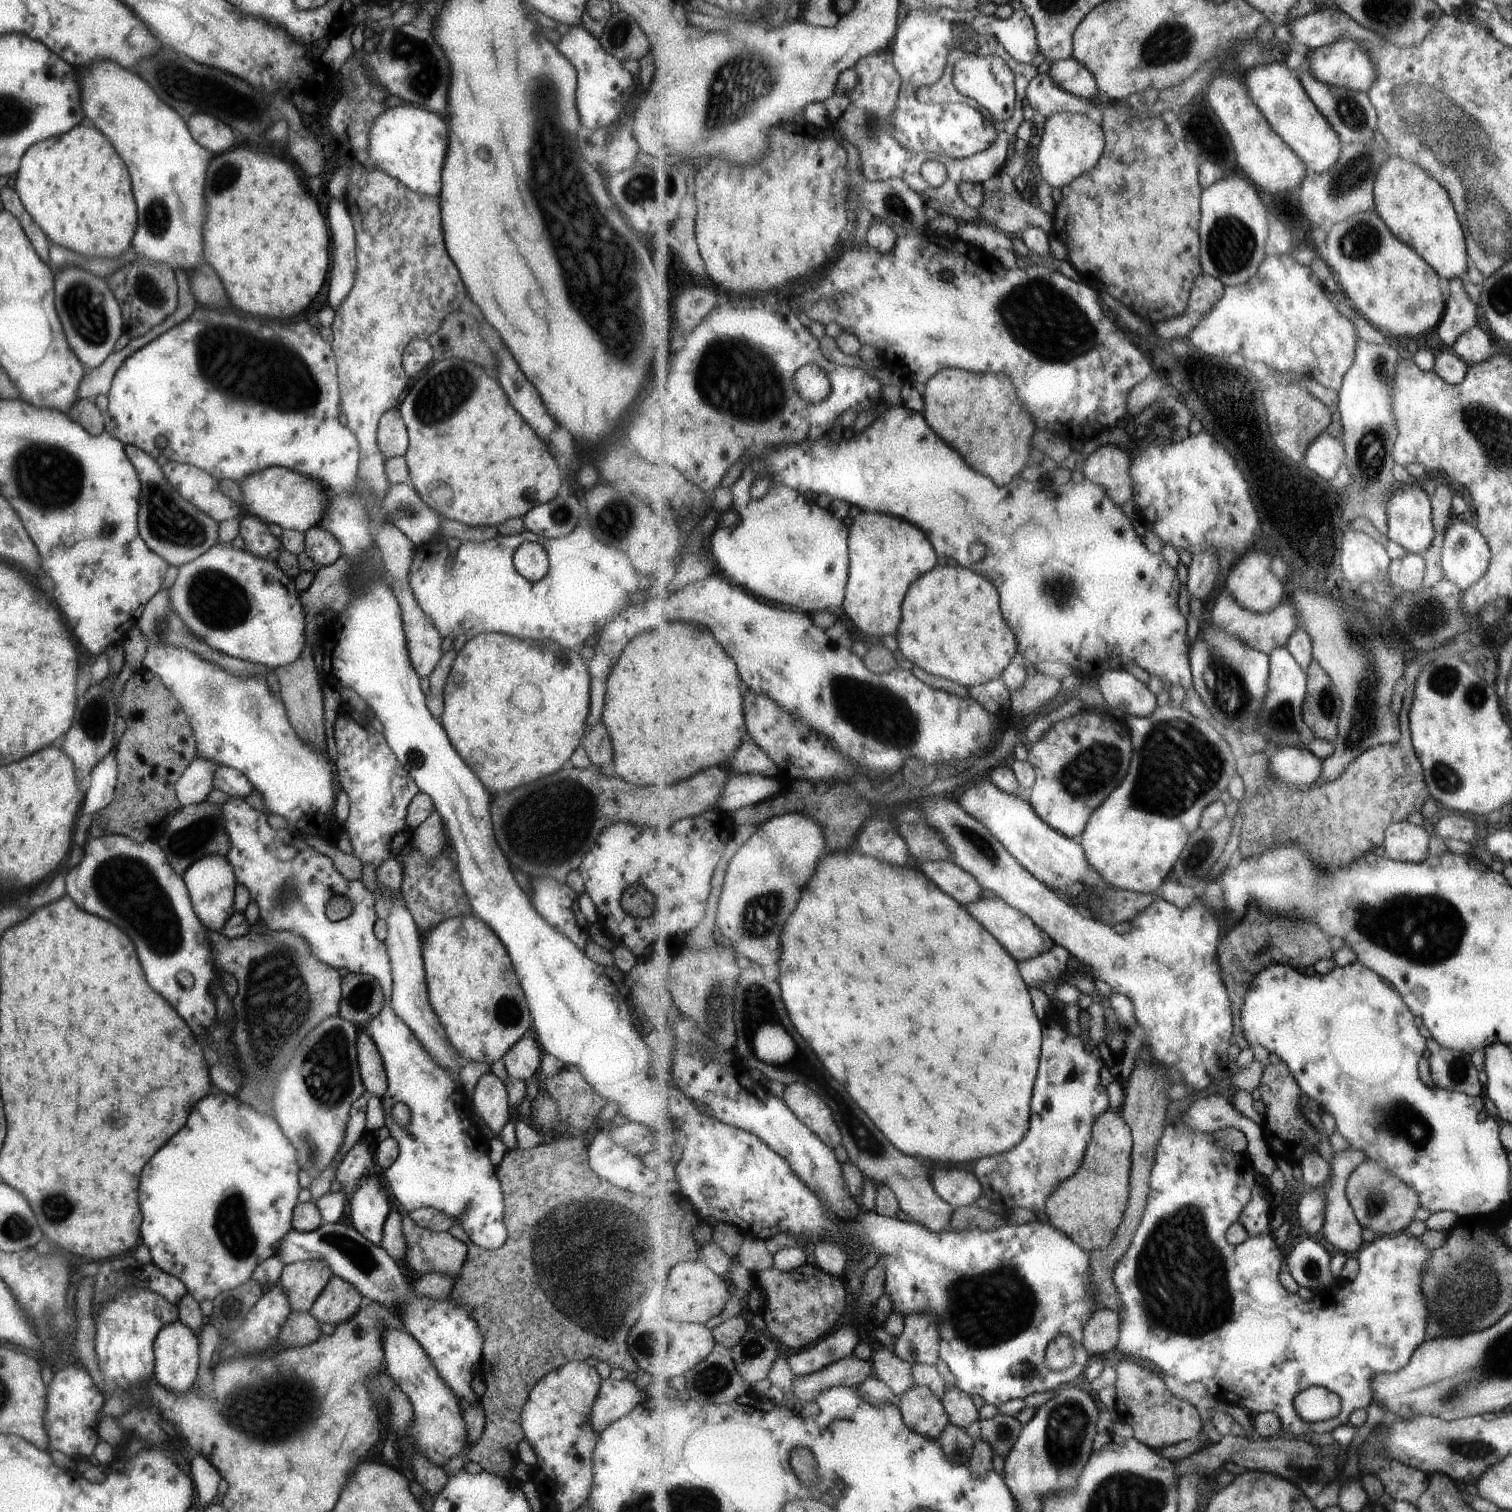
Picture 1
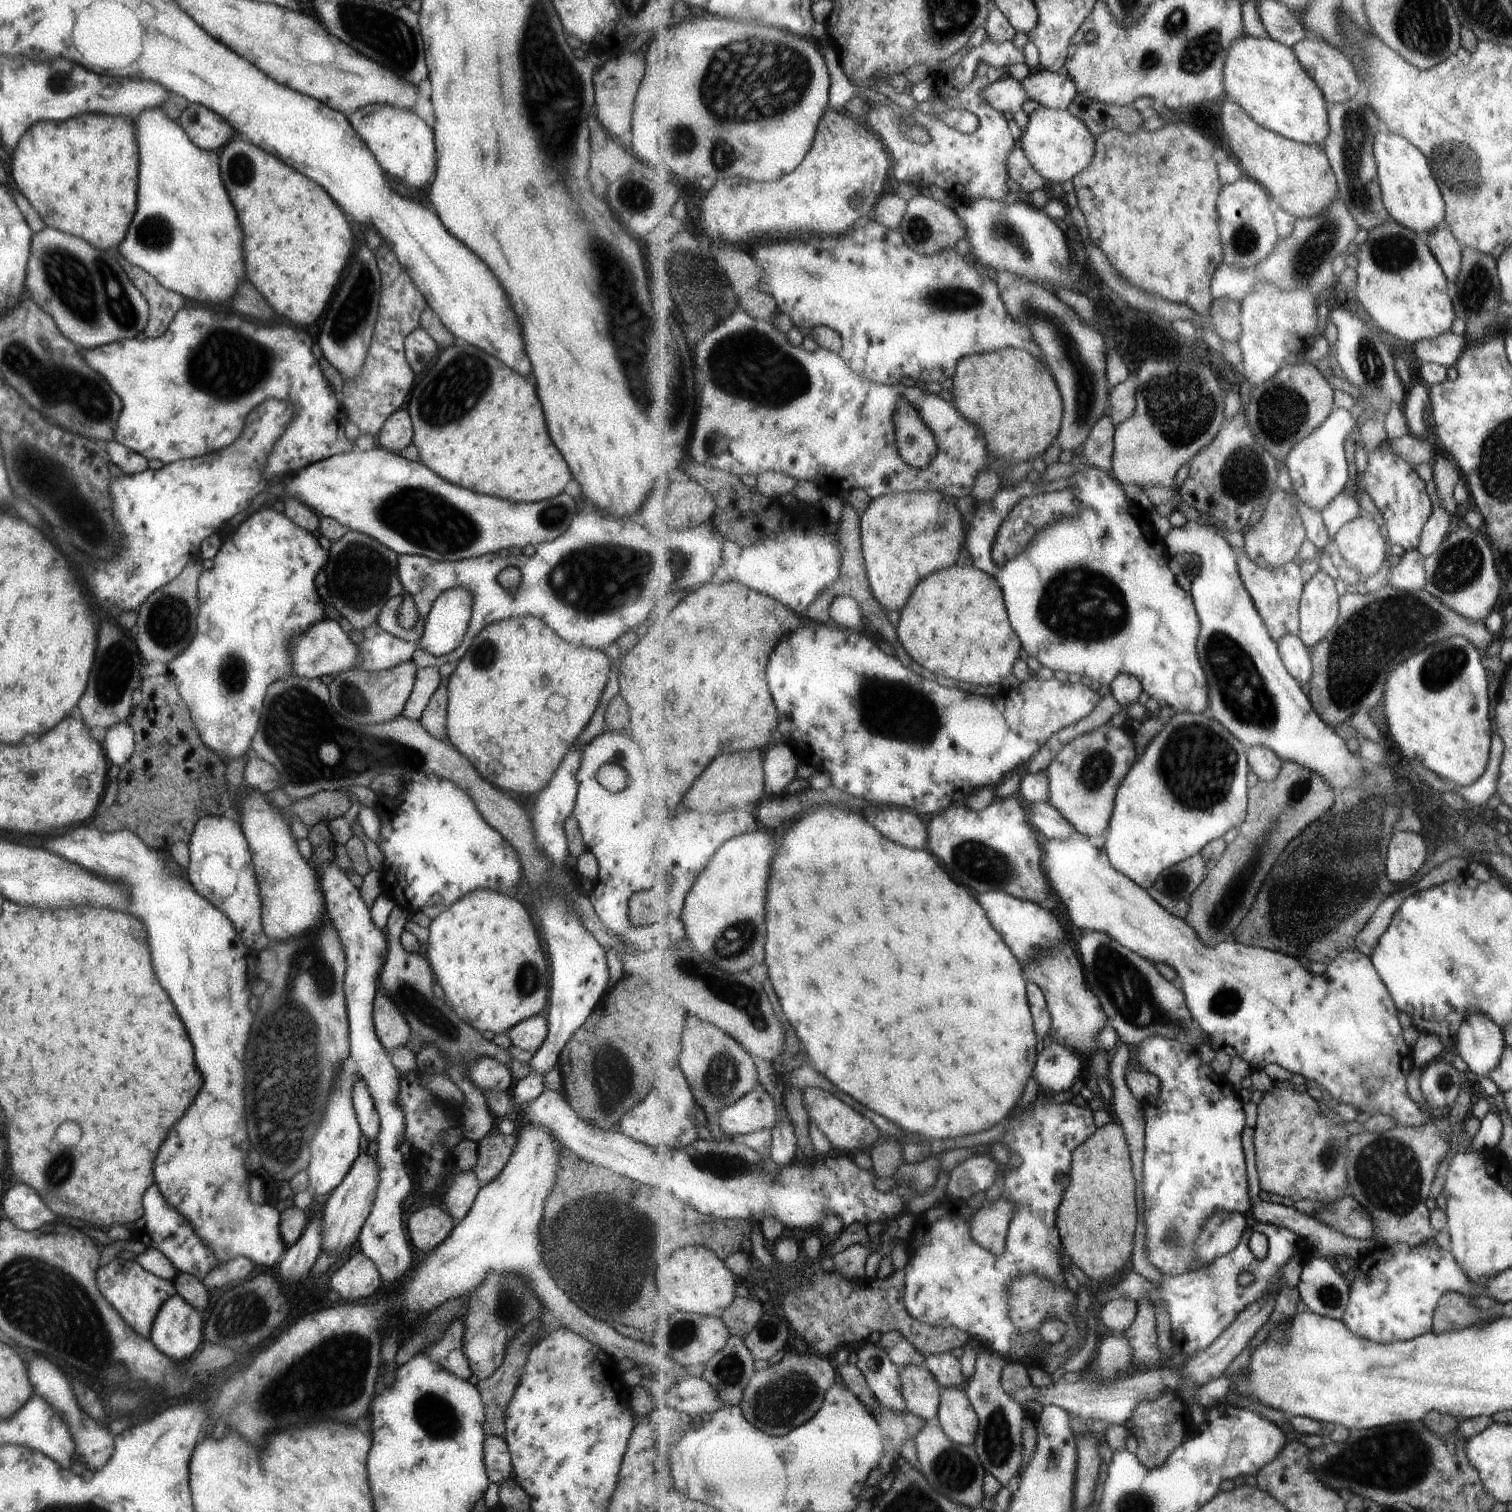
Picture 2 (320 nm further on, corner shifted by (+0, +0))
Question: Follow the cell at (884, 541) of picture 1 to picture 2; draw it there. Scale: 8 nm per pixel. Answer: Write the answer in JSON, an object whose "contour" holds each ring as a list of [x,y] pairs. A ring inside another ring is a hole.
{"contour":[[[911,492],[911,494],[893,494],[883,496],[879,500],[872,499],[871,506],[861,518],[860,529],[862,538],[862,549],[869,580],[873,594],[877,597],[880,605],[890,610],[901,610],[909,596],[913,594],[913,588],[921,582],[921,576],[929,574],[925,568],[933,568],[933,572],[941,568],[953,566],[959,556],[965,542],[965,530],[963,530],[963,518],[955,506],[955,500],[941,492]]]}

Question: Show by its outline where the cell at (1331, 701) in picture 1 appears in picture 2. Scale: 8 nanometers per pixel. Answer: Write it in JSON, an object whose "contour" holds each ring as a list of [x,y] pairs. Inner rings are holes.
{"contour":[[[1391,582],[1370,593],[1360,594],[1351,589],[1347,594],[1340,595],[1340,617],[1333,630],[1318,645],[1311,648],[1310,655],[1314,668],[1307,687],[1310,702],[1314,705],[1317,714],[1332,727],[1345,722],[1347,718],[1350,719],[1358,712],[1367,713],[1379,704],[1381,698],[1383,699],[1385,676],[1389,678],[1391,672],[1401,664],[1401,660],[1415,656],[1427,646],[1453,635],[1464,636],[1480,651],[1485,651],[1495,639],[1487,633],[1484,625],[1456,615],[1427,589],[1409,592],[1395,587]]]}

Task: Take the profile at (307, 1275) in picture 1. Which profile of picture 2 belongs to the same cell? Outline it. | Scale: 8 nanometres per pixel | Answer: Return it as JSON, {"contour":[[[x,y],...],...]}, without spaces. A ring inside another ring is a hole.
{"contour":[[[367,1149],[360,1150],[341,1182],[329,1193],[322,1209],[322,1227],[320,1230],[320,1250],[339,1252],[347,1245],[355,1246],[355,1240],[363,1221],[370,1213],[375,1189],[379,1182],[378,1162]]]}

